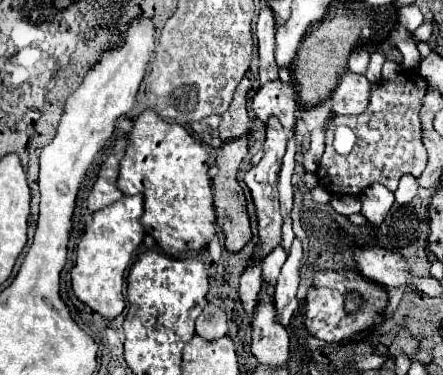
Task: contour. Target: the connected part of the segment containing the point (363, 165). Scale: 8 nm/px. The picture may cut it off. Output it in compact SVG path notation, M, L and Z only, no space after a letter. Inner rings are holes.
M401 71L391 81L377 81L371 89L369 107L361 115L341 117L335 115L331 125L347 125L357 133L357 143L349 155L339 155L331 143L325 143L317 175L325 189L337 195L359 195L373 183L385 185L389 191L397 189L399 179L405 173L419 177L427 165L427 149L421 141L419 111L427 93L427 81L417 71Z

